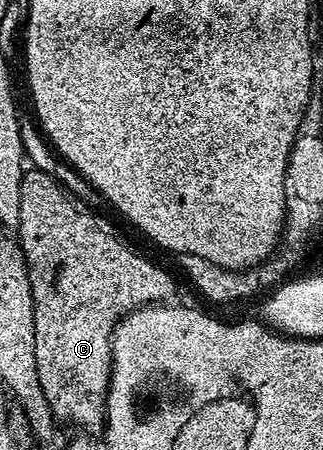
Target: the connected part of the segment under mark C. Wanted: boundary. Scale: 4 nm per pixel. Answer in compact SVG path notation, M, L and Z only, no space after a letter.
M26 171L21 183L21 209L16 231L21 232L19 243L25 254L25 263L29 265L29 281L33 287L33 313L35 314L35 366L39 370L39 386L43 386L43 398L47 398L47 406L53 411L54 421L65 424L78 424L78 429L89 434L102 431L105 423L105 395L109 393L109 372L113 368L113 330L122 316L149 305L157 306L169 302L173 296L173 280L165 268L160 268L153 260L140 256L123 237L117 236L117 228L109 220L96 216L92 207L79 201L53 176L46 173Z

